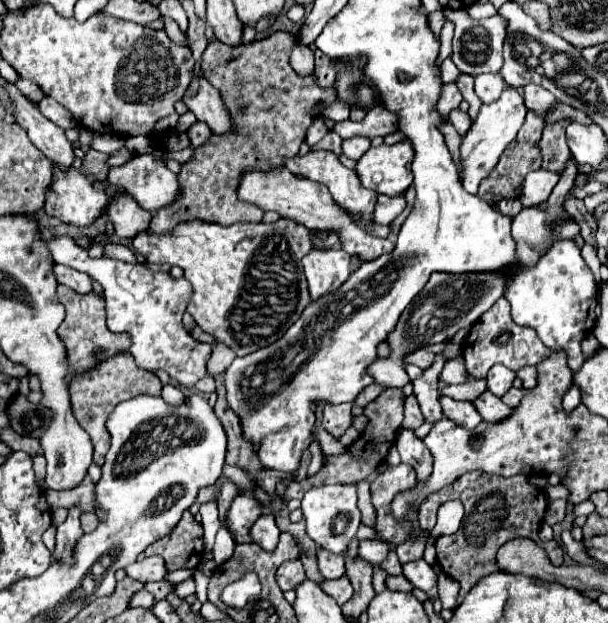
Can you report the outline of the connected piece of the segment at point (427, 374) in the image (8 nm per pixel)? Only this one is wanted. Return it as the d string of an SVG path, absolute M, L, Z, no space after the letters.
M437 354L433 364L423 370L423 374L415 380L411 380L413 384L413 394L421 406L421 412L425 416L425 420L439 420L443 416L443 408L439 404L439 390L437 390L437 384L439 384L439 374L443 370L443 364L445 364L445 356L443 354Z

